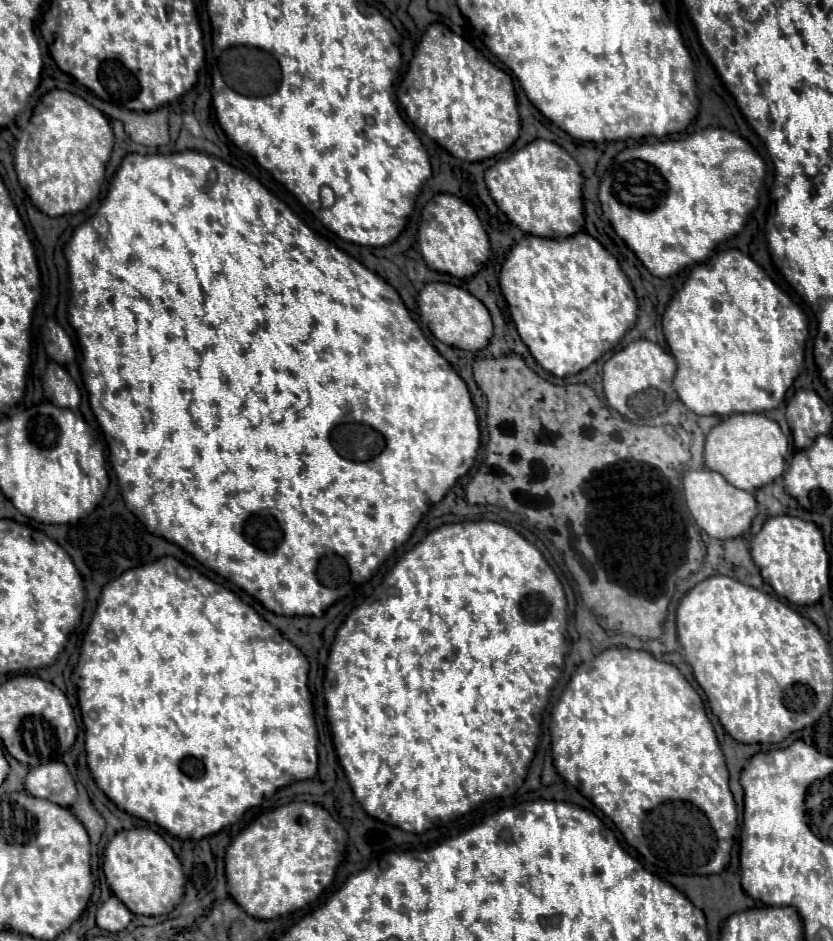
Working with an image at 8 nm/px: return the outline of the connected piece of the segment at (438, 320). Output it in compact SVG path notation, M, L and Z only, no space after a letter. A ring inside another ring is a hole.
M441 281L427 283L417 297L417 305L419 305L421 321L445 345L453 345L467 351L479 351L489 343L493 335L493 323L487 307L473 293L453 283L441 283Z

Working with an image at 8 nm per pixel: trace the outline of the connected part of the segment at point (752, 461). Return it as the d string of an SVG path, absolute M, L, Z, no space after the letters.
M733 413L723 417L705 439L705 467L719 471L731 485L755 491L775 477L779 477L785 469L785 455L789 451L789 441L783 435L777 421L769 419L763 413Z

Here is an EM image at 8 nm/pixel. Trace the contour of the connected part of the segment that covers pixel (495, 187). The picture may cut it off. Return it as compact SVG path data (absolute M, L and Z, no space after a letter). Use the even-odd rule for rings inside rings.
M535 139L485 171L485 183L497 207L523 231L539 237L563 239L583 229L581 167L557 143Z

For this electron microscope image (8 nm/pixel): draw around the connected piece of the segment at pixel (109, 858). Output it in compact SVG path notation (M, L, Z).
M147 829L119 831L103 853L103 873L115 897L119 897L131 913L137 915L165 915L181 901L185 891L185 877L181 863L165 839Z

